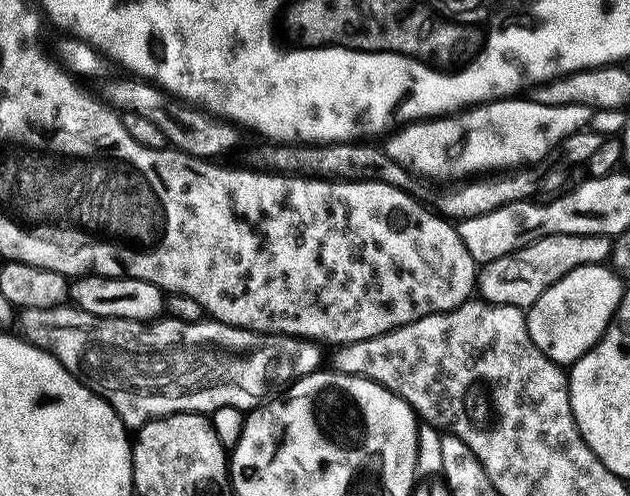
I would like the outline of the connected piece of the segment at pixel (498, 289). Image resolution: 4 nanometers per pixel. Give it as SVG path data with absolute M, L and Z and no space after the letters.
M547 235L527 243L519 251L495 259L480 266L477 275L476 292L480 300L489 301L492 305L510 305L528 310L530 305L547 291L563 275L575 271L575 267L604 265L610 260L613 252L613 241L603 235Z

